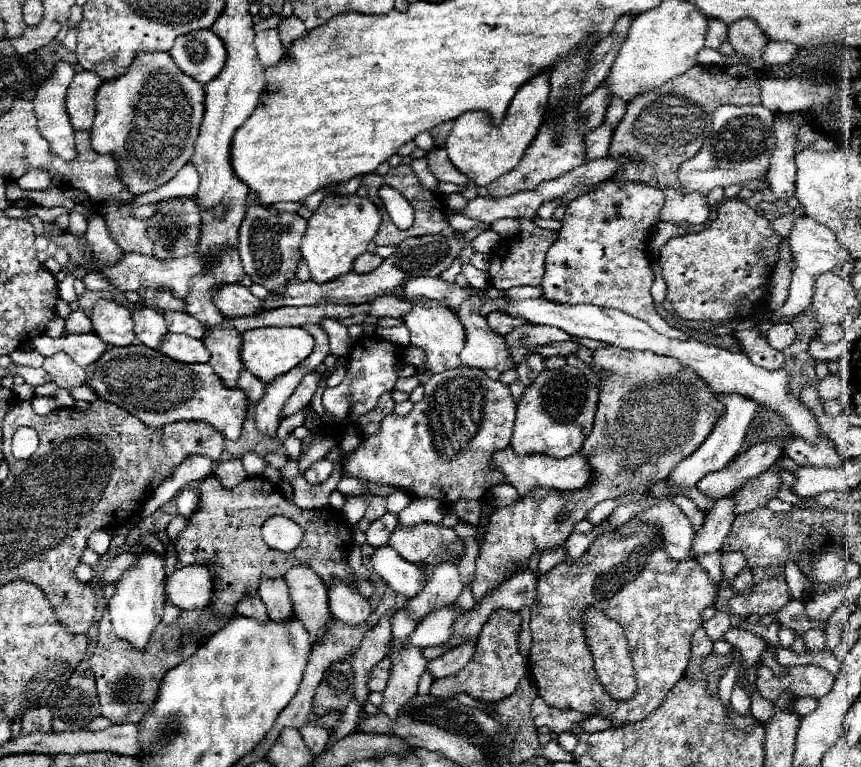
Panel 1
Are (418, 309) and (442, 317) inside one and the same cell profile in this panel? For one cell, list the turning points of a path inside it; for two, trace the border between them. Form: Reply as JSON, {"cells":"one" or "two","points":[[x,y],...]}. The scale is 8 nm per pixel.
{"cells":"one","points":[[436,325]]}

